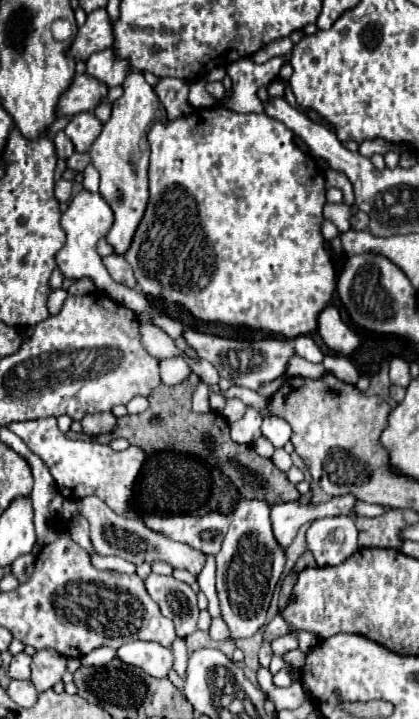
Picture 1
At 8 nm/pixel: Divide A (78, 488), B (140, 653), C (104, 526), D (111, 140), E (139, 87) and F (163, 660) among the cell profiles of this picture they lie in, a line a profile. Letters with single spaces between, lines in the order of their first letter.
A
B F
C
D E

